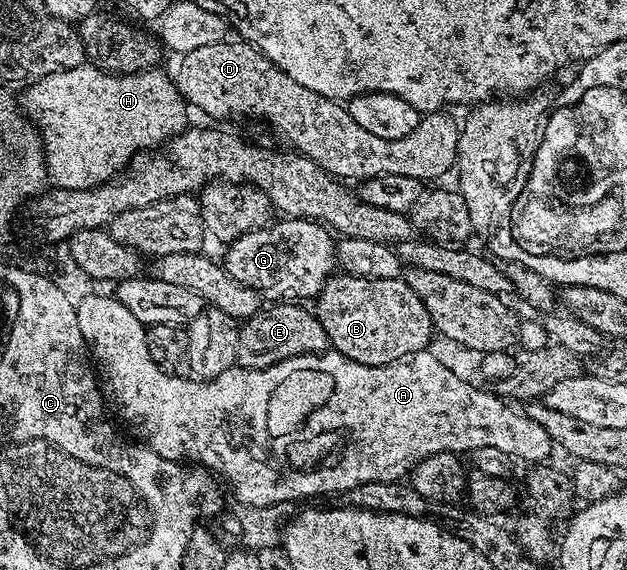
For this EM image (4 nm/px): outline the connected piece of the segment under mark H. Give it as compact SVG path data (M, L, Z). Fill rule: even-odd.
M86 66L57 73L52 83L67 100L67 104L59 108L56 101L50 100L49 79L30 85L30 104L42 111L33 113L32 120L41 135L42 149L46 151L46 175L55 189L76 191L100 187L119 175L135 155L157 149L186 130L190 122L188 106L173 79L160 71L155 68L137 74L119 75L105 72L97 66Z

